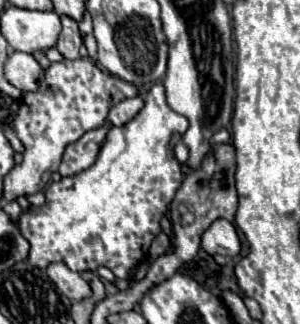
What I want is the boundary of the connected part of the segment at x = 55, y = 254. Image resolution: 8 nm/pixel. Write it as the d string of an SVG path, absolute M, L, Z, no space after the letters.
M155 82L145 94L145 106L137 116L119 128L109 128L97 162L75 176L67 176L49 184L45 190L45 204L21 216L19 230L31 244L27 262L31 262L31 266L39 266L41 270L45 270L51 262L63 262L73 272L107 266L119 280L127 280L131 270L149 256L149 246L155 234L161 230L159 220L165 214L167 204L173 200L177 188L181 186L183 172L171 144L177 130L187 130L187 118L175 114L171 106L167 106L163 84Z

